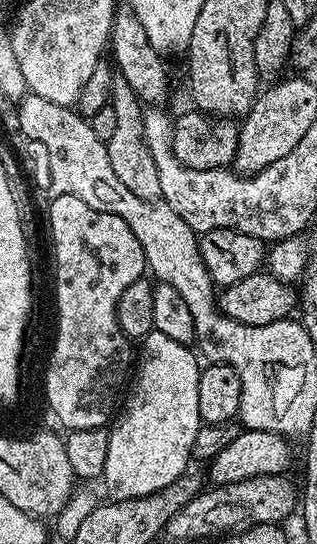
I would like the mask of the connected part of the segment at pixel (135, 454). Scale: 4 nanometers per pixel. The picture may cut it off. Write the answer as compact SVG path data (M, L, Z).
M156 331L148 333L142 345L141 366L135 369L137 382L125 401L125 410L116 414L109 429L107 461L101 472L108 496L117 502L146 497L182 477L190 468L195 435L203 424L199 415L202 366L197 365L198 354Z

